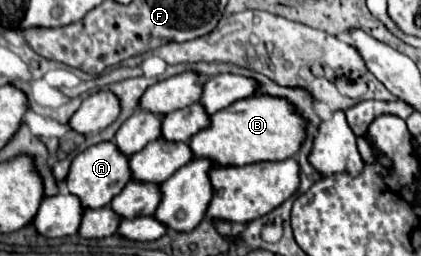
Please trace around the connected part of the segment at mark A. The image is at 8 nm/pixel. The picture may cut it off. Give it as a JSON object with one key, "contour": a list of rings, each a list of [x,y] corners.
{"contour":[[[97,143],[83,153],[79,153],[69,169],[69,175],[65,179],[67,191],[75,197],[79,197],[81,205],[85,209],[99,209],[111,203],[111,199],[131,181],[131,171],[129,171],[129,157],[121,155],[113,143]]]}

